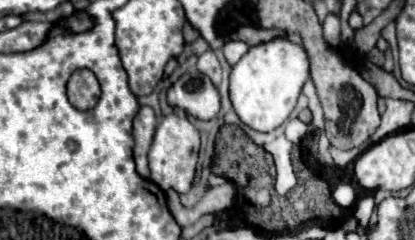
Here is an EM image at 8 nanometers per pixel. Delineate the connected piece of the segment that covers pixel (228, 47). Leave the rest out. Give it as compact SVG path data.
M226 42L224 44L224 56L230 66L234 66L246 52L248 52L248 46L244 42Z

